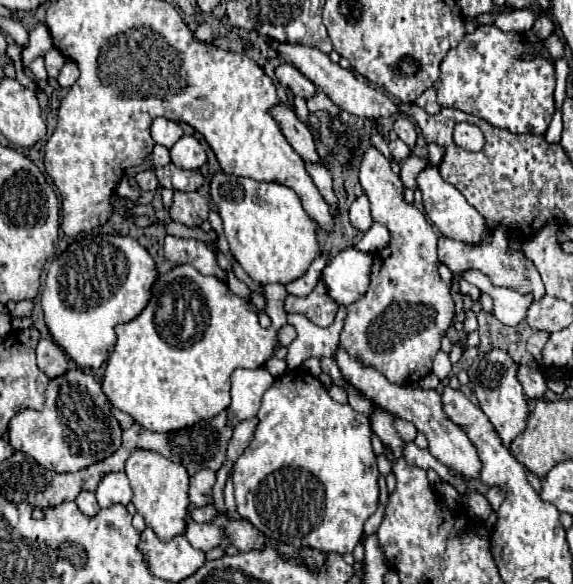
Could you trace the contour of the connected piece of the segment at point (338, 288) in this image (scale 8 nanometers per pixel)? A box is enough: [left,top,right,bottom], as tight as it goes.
[320,246,372,306]

